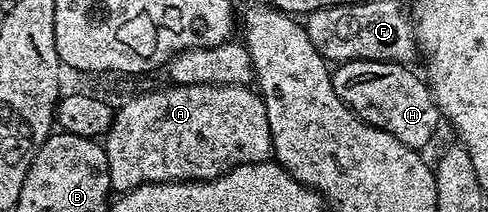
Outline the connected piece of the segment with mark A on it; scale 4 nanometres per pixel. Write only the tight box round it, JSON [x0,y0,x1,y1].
[103,84,273,193]

